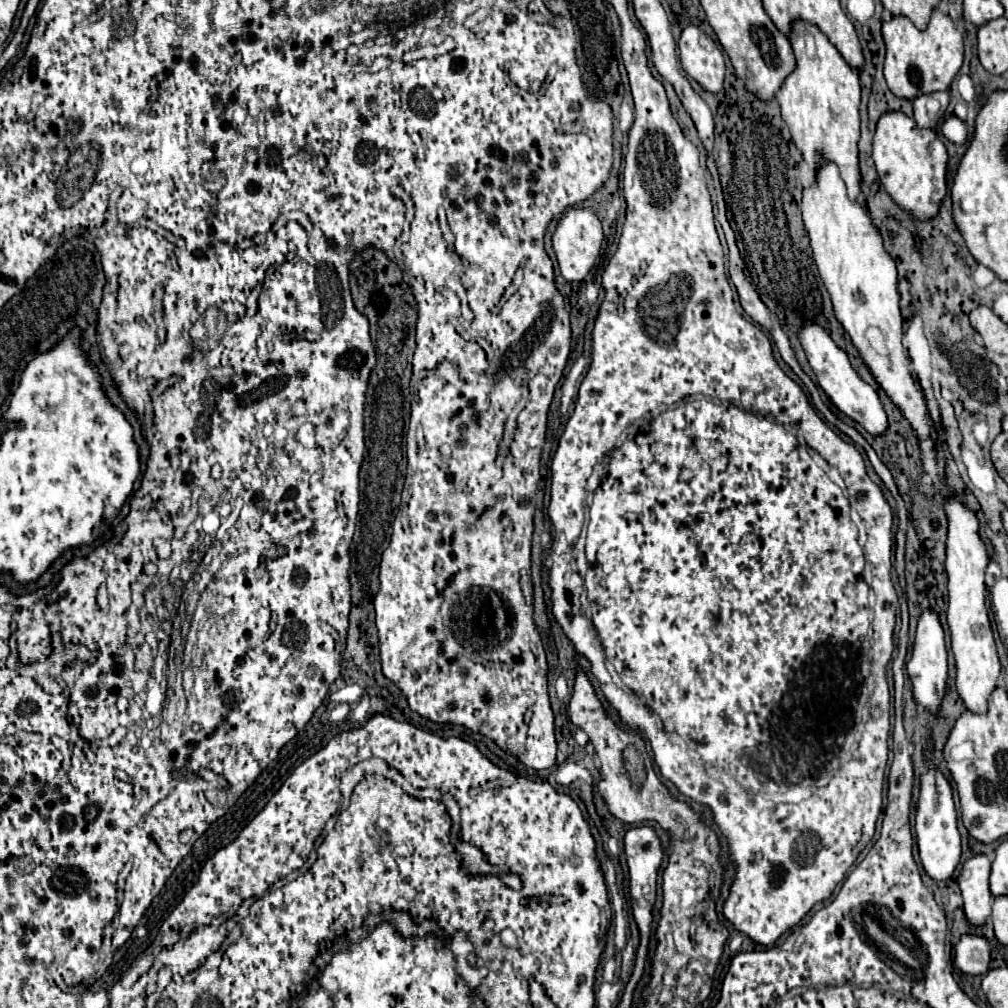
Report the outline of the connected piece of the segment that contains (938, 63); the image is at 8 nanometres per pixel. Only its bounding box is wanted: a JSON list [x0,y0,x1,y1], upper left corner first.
[883,8,963,100]

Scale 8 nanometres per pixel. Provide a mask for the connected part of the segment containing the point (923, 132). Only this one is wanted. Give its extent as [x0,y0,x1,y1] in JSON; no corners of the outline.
[873,112,947,220]

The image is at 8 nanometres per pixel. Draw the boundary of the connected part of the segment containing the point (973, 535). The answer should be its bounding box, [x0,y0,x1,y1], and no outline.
[947,496,1001,714]

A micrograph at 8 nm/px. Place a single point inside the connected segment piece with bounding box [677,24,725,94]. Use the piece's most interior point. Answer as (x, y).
(707, 67)

